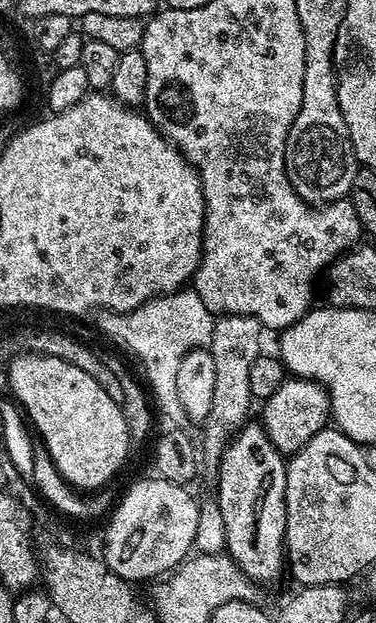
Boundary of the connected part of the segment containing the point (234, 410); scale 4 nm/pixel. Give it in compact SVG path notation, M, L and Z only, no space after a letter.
M227 314L214 321L213 338L207 349L215 360L215 396L211 400L211 412L203 423L203 438L201 442L199 440L204 465L206 462L210 468L220 463L230 440L250 417L249 405L254 405L255 402L251 392L251 364L255 364L255 360L262 353L261 334L263 335L261 323L251 316Z

